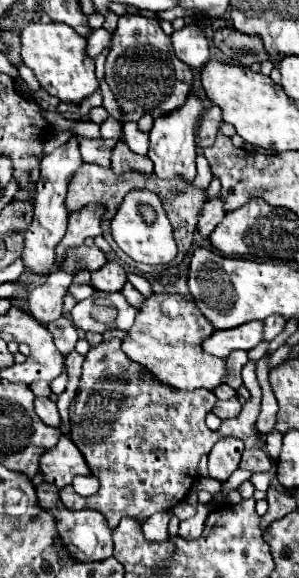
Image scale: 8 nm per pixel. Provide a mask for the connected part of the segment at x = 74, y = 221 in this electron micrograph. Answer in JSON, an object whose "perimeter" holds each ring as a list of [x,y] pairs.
{"perimeter":[[[90,204],[78,213],[70,213],[66,237],[62,239],[62,243],[56,249],[56,267],[62,263],[62,257],[64,257],[68,247],[82,245],[86,237],[102,235],[102,225],[100,223],[102,223],[104,213],[106,213],[106,209],[102,204]]]}

